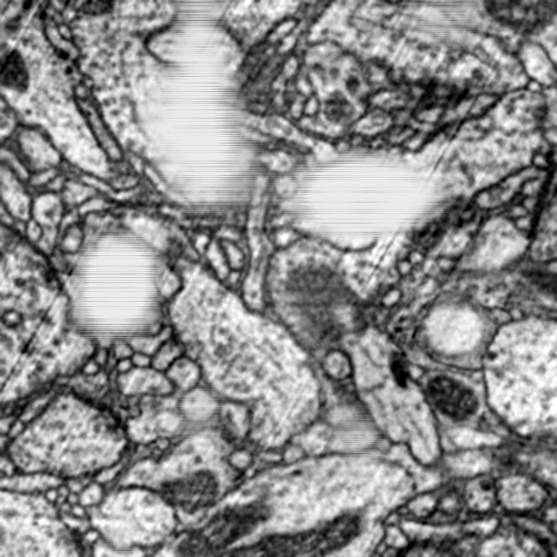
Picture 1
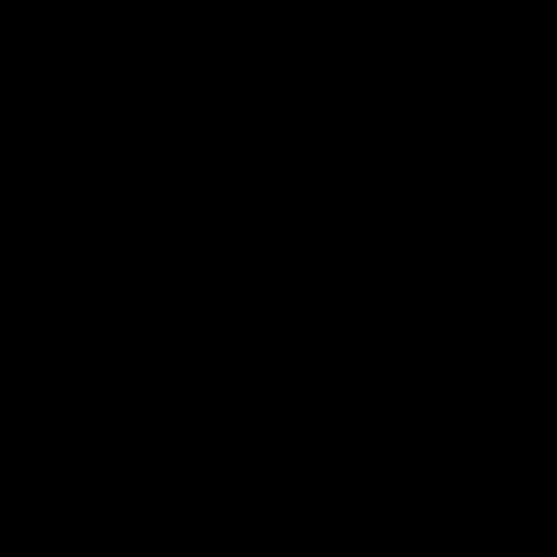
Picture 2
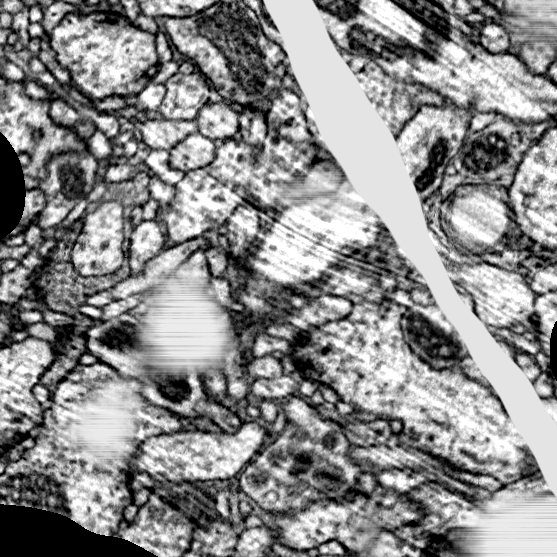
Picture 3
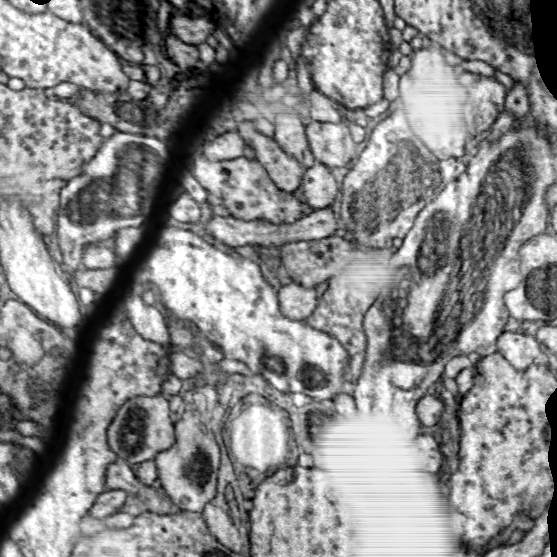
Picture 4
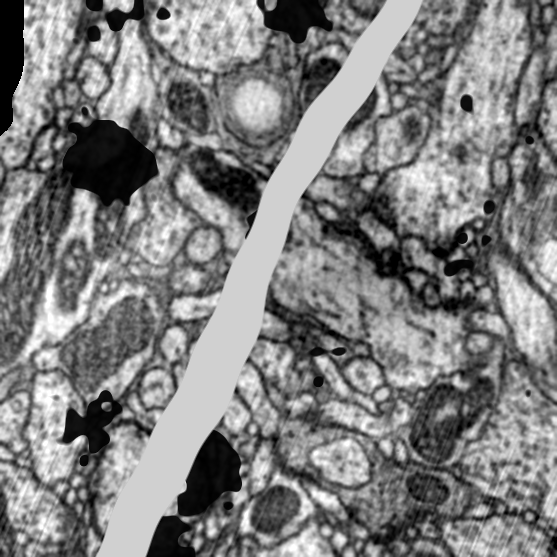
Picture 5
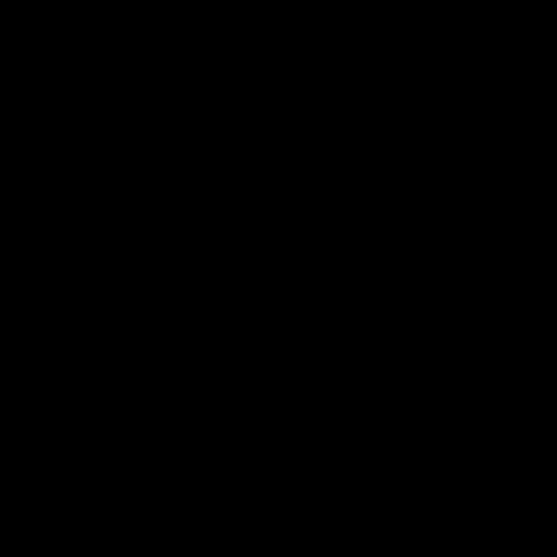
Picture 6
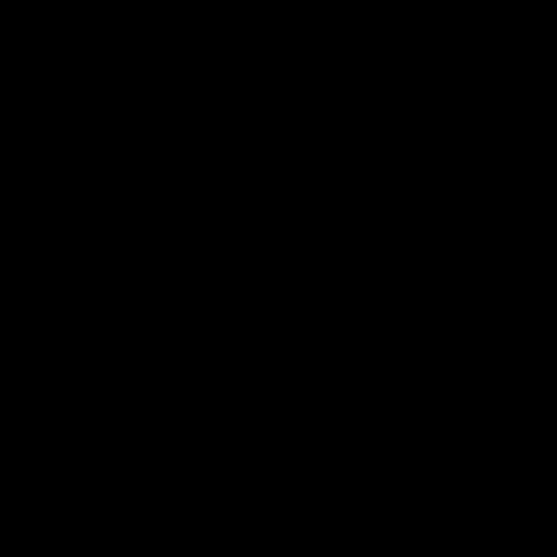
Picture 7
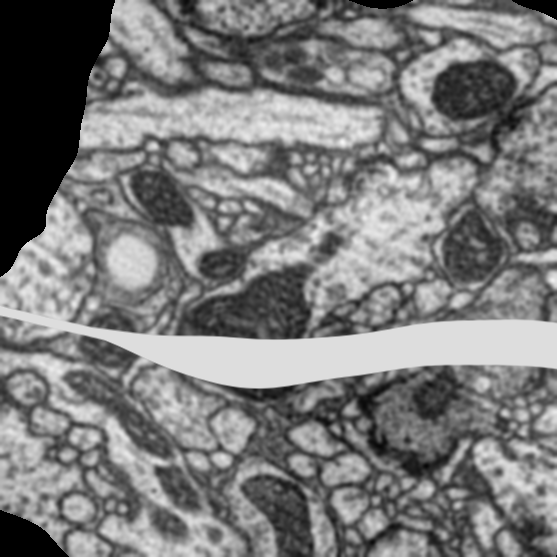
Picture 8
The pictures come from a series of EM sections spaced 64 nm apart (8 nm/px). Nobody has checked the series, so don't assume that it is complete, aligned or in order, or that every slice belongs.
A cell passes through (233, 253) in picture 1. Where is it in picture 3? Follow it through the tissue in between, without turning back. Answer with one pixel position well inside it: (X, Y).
(217, 255)

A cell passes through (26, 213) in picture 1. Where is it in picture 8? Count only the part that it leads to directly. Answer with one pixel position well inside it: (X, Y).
(556, 415)

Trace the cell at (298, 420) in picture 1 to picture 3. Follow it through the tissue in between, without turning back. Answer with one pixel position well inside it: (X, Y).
(205, 197)

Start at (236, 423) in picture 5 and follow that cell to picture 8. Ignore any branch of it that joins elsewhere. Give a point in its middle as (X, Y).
(350, 468)

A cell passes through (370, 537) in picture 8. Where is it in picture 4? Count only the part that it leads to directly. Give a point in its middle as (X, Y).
(322, 110)

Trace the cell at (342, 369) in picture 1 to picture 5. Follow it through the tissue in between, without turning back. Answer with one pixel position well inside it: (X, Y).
(203, 244)

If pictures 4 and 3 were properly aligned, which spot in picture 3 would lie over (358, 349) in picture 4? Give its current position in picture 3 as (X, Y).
(424, 96)

